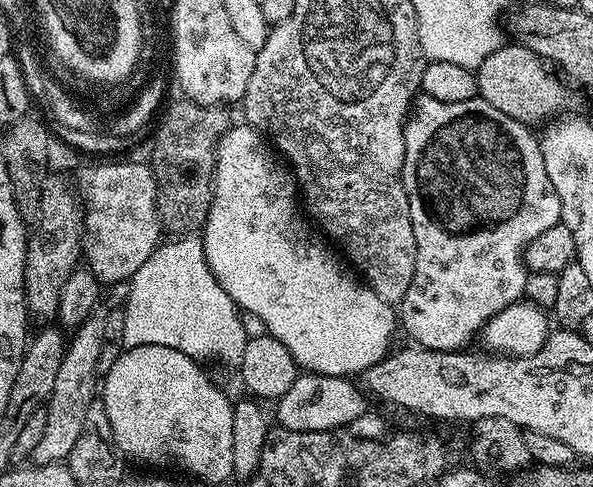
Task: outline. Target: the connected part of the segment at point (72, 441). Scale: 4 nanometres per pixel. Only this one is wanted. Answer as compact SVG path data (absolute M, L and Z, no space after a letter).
M95 310L69 337L66 353L56 374L56 382L52 385L52 394L44 405L48 423L44 425L44 435L34 451L34 464L57 464L65 461L72 446L76 446L76 438L80 438L80 430L84 430L84 418L88 418L88 406L96 399L100 388L98 363L100 350L104 350L105 325L105 315Z

